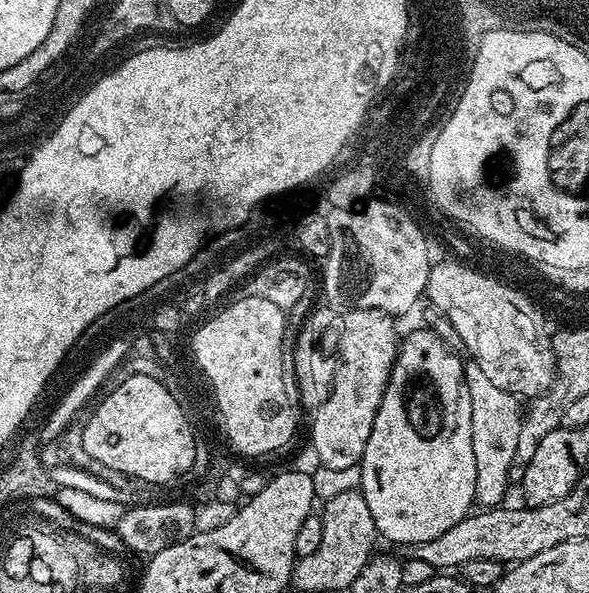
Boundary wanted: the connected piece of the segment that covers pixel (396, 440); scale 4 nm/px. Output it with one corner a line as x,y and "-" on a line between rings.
419,328
413,334
403,335
396,351
396,362
392,365
392,375
388,378
386,392
382,396
382,404
378,404
378,412
374,416
374,428
370,428
370,440
366,440
366,452
360,457
358,473
360,483
358,489
370,507
370,516
374,516
376,533
381,539
389,538
392,542
400,542
401,547
415,546
418,542
434,540
446,532
446,528
454,528
463,518
467,518
476,502
476,461
474,460
474,444
472,443
472,405
470,404
470,388
466,388
464,362
457,351
446,348
434,331

